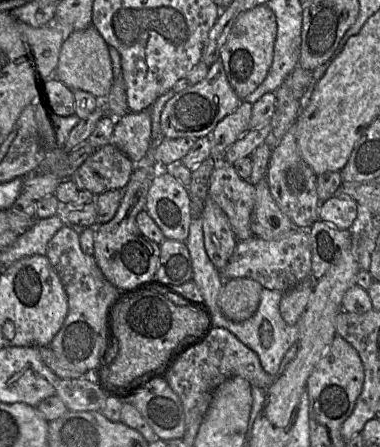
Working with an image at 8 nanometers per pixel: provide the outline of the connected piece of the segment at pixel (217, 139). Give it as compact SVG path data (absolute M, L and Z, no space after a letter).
M243 100L234 112L218 123L208 136L212 147L212 156L222 157L233 143L250 130L252 107L253 104Z

